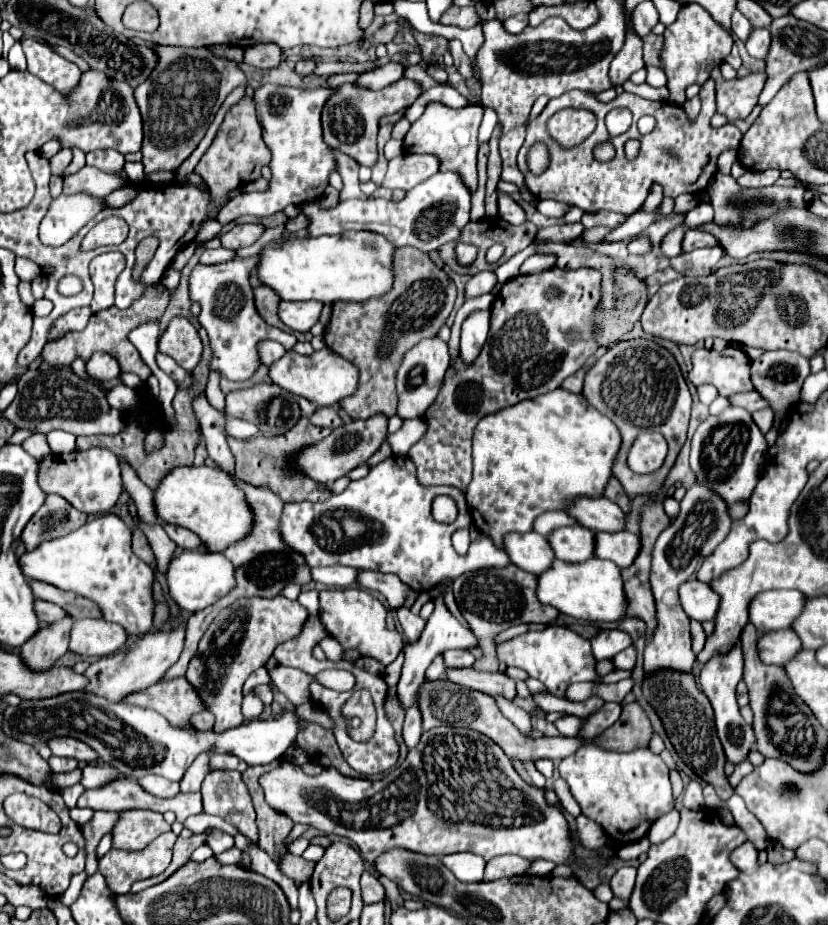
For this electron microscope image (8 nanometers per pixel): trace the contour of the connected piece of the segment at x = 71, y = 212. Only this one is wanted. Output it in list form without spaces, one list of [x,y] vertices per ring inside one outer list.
[[[62,194],[50,204],[48,214],[40,222],[40,242],[46,246],[62,246],[100,210],[104,210],[102,198],[90,198],[88,194]]]

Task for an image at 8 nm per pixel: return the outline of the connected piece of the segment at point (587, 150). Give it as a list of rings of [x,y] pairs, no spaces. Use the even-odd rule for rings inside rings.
[[[708,80],[708,82],[704,82],[704,84],[701,86],[701,90],[698,96],[700,97],[701,100],[701,110],[700,110],[700,114],[698,114],[698,120],[694,120],[694,122],[690,122],[690,120],[688,120],[688,116],[686,116],[686,112],[682,110],[682,106],[676,106],[676,104],[670,104],[670,102],[652,102],[652,100],[646,100],[646,98],[640,98],[640,96],[636,96],[636,94],[628,94],[628,92],[624,92],[624,94],[620,94],[620,96],[616,96],[616,98],[614,98],[612,102],[608,102],[608,104],[602,104],[602,102],[598,102],[598,100],[594,98],[594,94],[592,94],[592,92],[566,92],[564,96],[558,96],[558,98],[552,98],[552,100],[548,102],[548,106],[546,106],[546,108],[542,110],[542,114],[540,114],[538,118],[534,118],[534,120],[530,122],[530,126],[528,126],[528,132],[526,132],[526,140],[524,140],[524,146],[522,146],[522,148],[520,148],[520,152],[518,152],[518,168],[520,168],[520,172],[524,174],[524,182],[526,182],[526,188],[528,188],[528,192],[530,192],[530,194],[534,194],[534,196],[536,196],[538,200],[556,200],[556,202],[564,202],[564,204],[570,204],[570,206],[578,206],[578,208],[582,208],[584,212],[600,212],[600,210],[612,210],[612,212],[620,212],[620,214],[626,214],[626,216],[630,216],[630,214],[634,214],[634,212],[636,212],[636,210],[638,210],[638,208],[640,208],[640,206],[644,204],[644,200],[646,200],[646,196],[648,196],[648,192],[650,192],[650,186],[652,186],[652,184],[660,184],[660,186],[662,186],[662,192],[664,192],[664,196],[670,196],[670,198],[676,198],[676,196],[680,196],[680,194],[700,194],[700,192],[704,192],[704,190],[706,190],[706,186],[708,186],[708,182],[710,182],[710,178],[712,178],[712,176],[714,176],[714,172],[716,172],[716,160],[718,160],[718,156],[720,156],[722,152],[726,152],[726,150],[738,150],[738,148],[740,148],[740,140],[742,140],[742,132],[740,132],[740,130],[738,130],[736,126],[722,126],[722,128],[712,128],[712,126],[710,126],[710,118],[712,118],[712,116],[714,116],[714,112],[716,112],[716,98],[714,98],[714,84],[712,84],[712,80]],[[550,104],[582,104],[582,106],[584,106],[586,110],[590,110],[590,112],[594,112],[594,116],[596,116],[596,130],[594,130],[594,134],[590,134],[590,136],[588,136],[588,138],[586,138],[586,140],[584,140],[584,142],[582,142],[580,146],[574,146],[574,148],[560,148],[560,146],[556,146],[556,144],[552,144],[552,146],[550,146],[550,152],[552,152],[552,164],[548,166],[548,170],[546,170],[544,174],[540,174],[540,176],[532,176],[532,174],[528,172],[528,168],[526,168],[526,154],[528,154],[528,148],[530,148],[530,144],[534,144],[536,140],[544,140],[544,142],[548,142],[548,144],[550,144],[550,136],[548,136],[548,128],[546,128],[546,124],[548,124],[548,120],[550,120]],[[612,108],[628,108],[628,110],[632,112],[632,116],[634,116],[634,124],[632,124],[632,128],[630,128],[628,132],[624,132],[622,136],[616,136],[616,138],[608,138],[608,132],[606,132],[606,124],[604,124],[604,118],[606,118],[606,114],[608,114],[608,112],[610,112]],[[646,114],[648,114],[648,116],[654,116],[654,118],[656,118],[656,128],[654,128],[654,130],[652,130],[650,134],[646,134],[646,136],[642,136],[642,134],[638,132],[638,128],[636,128],[636,122],[638,122],[638,118],[640,118],[640,116],[646,116]],[[606,138],[608,138],[608,140],[612,142],[612,146],[616,146],[616,158],[612,158],[610,162],[598,162],[598,160],[596,160],[596,158],[592,156],[592,152],[594,152],[594,148],[596,148],[596,144],[598,144],[598,142],[606,142]],[[628,140],[638,140],[638,142],[640,142],[640,150],[638,150],[638,156],[636,156],[634,160],[628,160],[628,158],[626,158],[626,154],[624,154],[624,144],[626,144]],[[670,150],[674,150],[674,154],[676,154],[676,156],[666,156],[666,152],[670,152]]]

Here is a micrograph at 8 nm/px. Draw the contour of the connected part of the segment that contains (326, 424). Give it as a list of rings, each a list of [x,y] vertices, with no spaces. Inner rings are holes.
[[[332,406],[318,408],[318,410],[310,416],[310,422],[316,424],[316,426],[320,426],[320,428],[330,428],[330,430],[334,430],[334,428],[338,428],[338,426],[342,424],[342,420],[340,420],[340,416],[338,416],[338,410],[332,408]]]

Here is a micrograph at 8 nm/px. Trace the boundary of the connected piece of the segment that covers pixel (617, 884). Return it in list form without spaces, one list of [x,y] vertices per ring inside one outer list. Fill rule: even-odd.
[[[634,866],[620,868],[610,880],[610,886],[612,886],[614,894],[628,900],[630,894],[632,894],[632,888],[634,888],[634,878],[636,878],[636,868]]]

